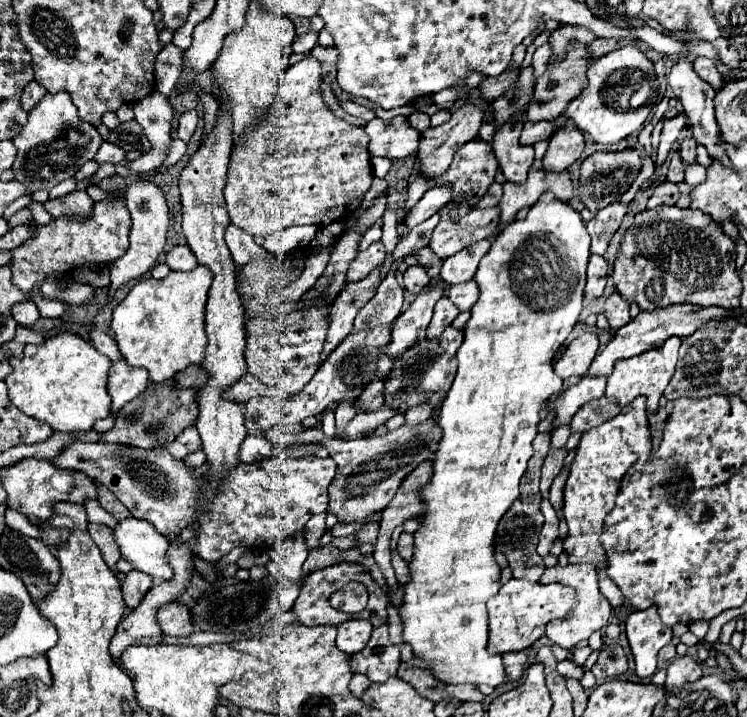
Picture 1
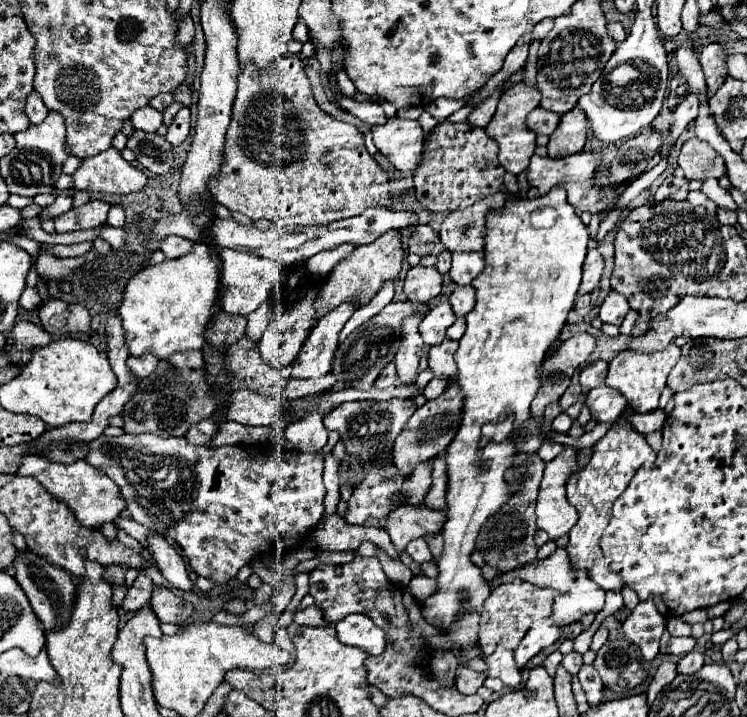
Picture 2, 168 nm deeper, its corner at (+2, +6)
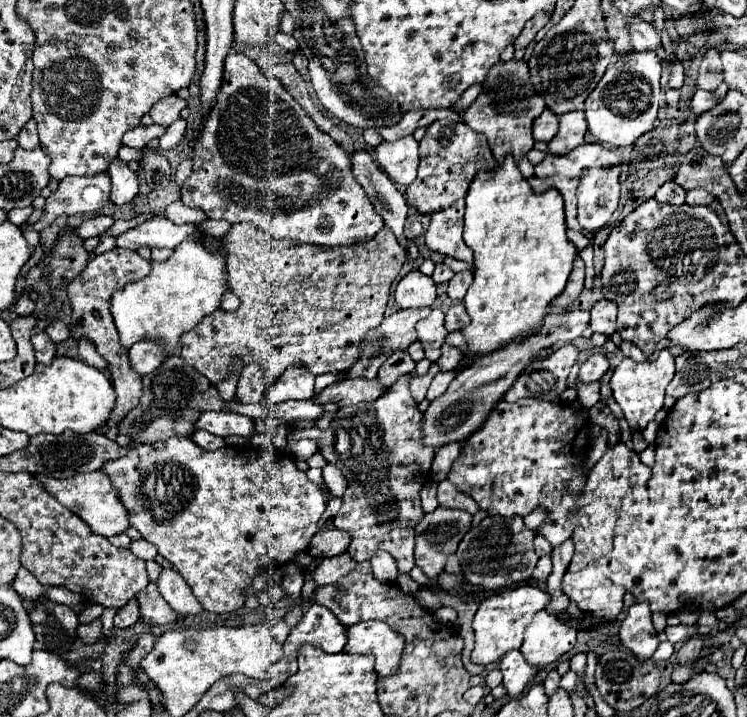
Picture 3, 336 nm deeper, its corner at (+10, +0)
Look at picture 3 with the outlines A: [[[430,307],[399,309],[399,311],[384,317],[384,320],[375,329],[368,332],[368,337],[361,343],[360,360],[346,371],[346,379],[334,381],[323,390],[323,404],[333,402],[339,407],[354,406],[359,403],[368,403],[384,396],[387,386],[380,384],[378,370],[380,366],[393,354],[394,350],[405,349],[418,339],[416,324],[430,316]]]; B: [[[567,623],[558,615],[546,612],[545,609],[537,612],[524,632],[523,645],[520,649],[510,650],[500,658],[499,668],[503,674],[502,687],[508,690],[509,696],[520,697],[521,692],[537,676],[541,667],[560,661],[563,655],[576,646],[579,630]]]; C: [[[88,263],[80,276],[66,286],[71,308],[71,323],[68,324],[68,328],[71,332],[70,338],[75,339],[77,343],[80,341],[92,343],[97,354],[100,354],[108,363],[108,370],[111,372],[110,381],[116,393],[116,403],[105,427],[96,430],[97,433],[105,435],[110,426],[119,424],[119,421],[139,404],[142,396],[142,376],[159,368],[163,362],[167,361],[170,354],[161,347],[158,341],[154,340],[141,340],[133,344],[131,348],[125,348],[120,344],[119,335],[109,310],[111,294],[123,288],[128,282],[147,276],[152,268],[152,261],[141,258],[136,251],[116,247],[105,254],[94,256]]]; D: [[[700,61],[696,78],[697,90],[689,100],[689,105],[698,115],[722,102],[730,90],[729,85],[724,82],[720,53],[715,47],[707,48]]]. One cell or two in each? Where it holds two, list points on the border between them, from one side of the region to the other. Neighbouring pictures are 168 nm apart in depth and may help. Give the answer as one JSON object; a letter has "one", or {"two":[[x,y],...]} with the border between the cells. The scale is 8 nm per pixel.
{"A":{"two":[[347,376],[362,376],[377,377]]},"B":{"two":[[520,649],[520,653],[530,663],[540,667]]},"C":{"two":[[128,349],[127,354],[130,365],[141,377]]},"D":{"two":[[723,80],[713,91],[697,89]]}}

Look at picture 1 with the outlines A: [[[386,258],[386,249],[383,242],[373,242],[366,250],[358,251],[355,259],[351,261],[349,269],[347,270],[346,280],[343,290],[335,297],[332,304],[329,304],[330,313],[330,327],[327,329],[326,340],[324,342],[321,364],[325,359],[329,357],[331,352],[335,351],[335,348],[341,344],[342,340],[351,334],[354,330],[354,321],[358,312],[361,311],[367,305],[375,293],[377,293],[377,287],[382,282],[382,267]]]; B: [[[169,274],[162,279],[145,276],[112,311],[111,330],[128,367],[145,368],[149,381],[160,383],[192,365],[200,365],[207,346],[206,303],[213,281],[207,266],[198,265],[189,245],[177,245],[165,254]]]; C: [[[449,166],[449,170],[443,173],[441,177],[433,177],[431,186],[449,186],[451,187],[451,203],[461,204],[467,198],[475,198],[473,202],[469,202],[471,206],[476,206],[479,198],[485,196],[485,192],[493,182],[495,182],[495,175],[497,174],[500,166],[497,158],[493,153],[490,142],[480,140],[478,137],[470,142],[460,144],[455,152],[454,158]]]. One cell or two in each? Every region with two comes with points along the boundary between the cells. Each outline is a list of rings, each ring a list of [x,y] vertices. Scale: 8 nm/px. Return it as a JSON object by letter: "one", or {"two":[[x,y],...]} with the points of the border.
{"A":{"two":[[380,266],[376,266],[362,279],[347,283]]},"B":{"two":[[197,264],[190,270],[170,271]]},"C":"one"}

